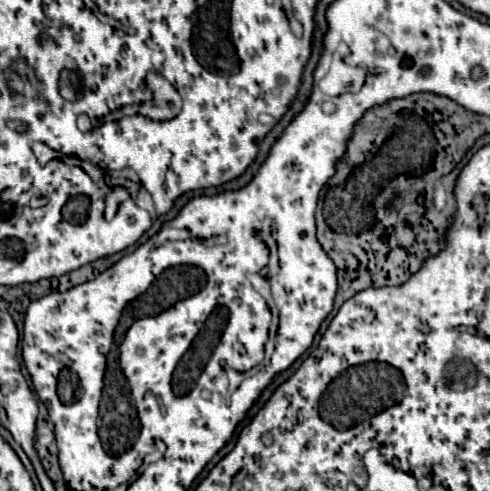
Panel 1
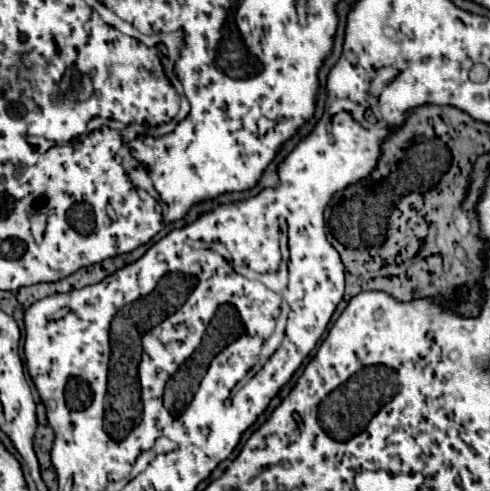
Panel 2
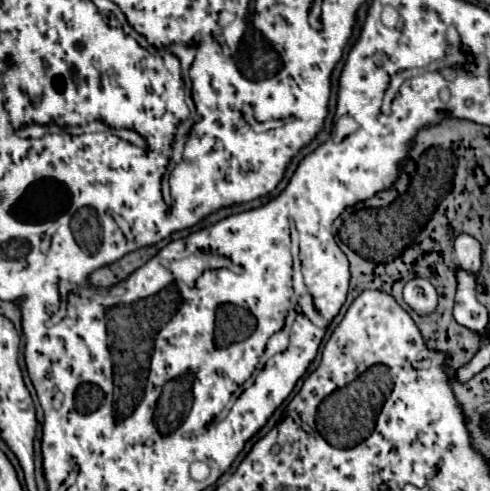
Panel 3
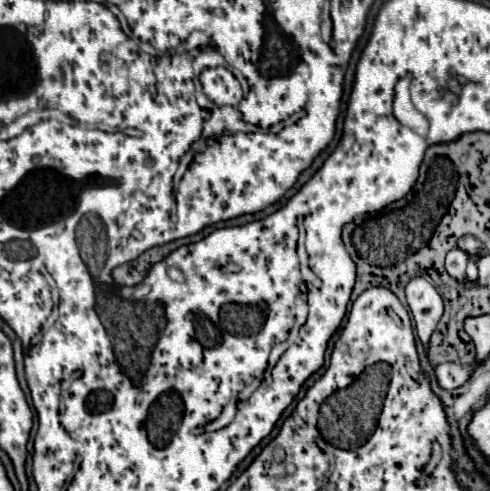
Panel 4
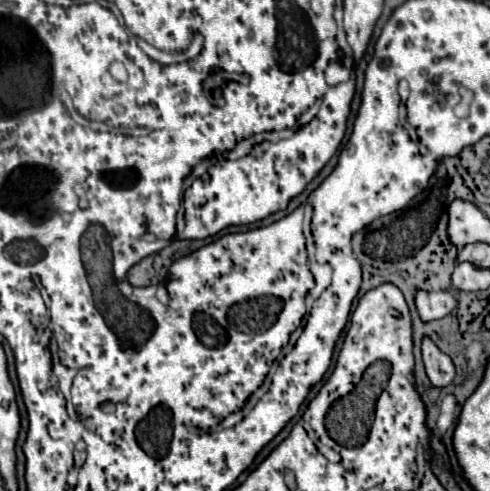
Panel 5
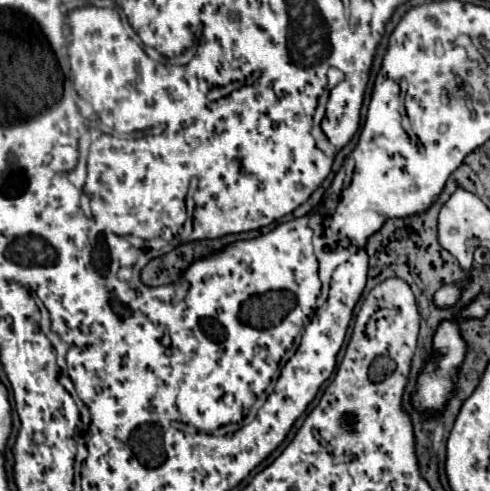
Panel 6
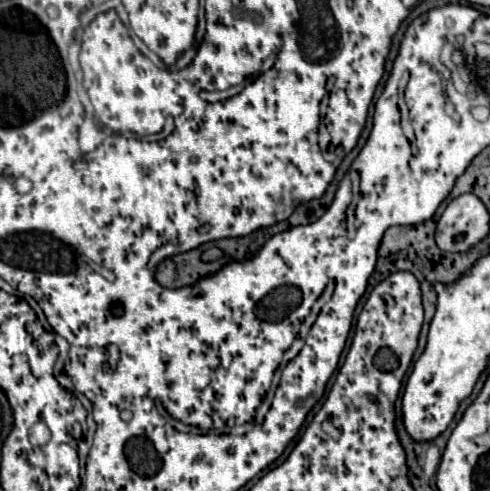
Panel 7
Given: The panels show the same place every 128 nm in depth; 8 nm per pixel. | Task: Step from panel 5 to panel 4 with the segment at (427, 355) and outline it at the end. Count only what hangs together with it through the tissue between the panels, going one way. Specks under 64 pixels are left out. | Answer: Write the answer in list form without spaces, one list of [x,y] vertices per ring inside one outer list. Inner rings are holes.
[[[422,276],[412,278],[406,286],[406,300],[416,322],[416,332],[424,348],[428,348],[430,334],[442,318],[444,304],[441,296],[434,293],[434,285]],[[444,362],[444,364],[434,366],[434,374],[436,374],[440,388],[452,390],[452,388],[462,386],[468,380],[468,376],[472,374],[472,366],[460,366],[454,362]]]

